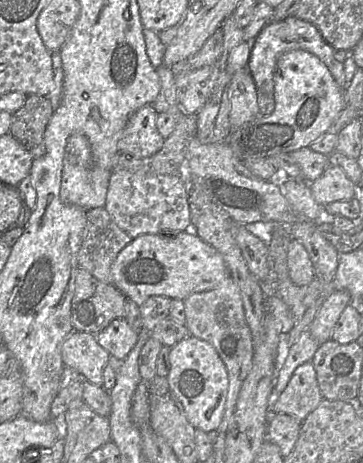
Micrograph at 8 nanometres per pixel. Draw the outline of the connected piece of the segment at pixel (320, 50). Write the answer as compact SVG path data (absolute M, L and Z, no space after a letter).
M288 16L285 19L267 24L253 41L247 69L252 75L257 91L274 95L274 71L277 59L283 53L302 49L317 56L329 69L337 84L344 90L347 86L343 63L334 56L334 48L325 41L319 29L309 21Z

